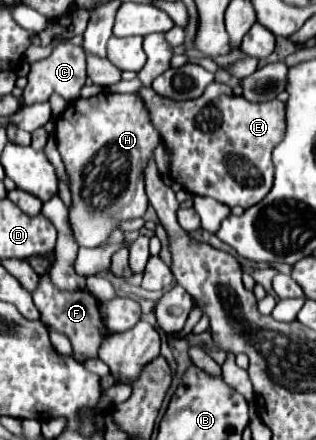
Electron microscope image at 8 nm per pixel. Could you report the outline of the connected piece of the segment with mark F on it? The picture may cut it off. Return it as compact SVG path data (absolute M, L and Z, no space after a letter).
M42 275L40 285L38 285L38 289L32 293L32 297L34 297L34 303L36 303L38 311L40 311L40 315L42 315L40 319L46 321L48 327L54 327L54 329L66 333L66 335L70 337L70 341L72 341L74 351L84 353L84 355L88 355L88 357L96 357L98 347L100 347L100 341L102 341L110 331L104 327L104 323L102 323L102 319L100 319L98 301L96 301L88 291L72 291L72 293L58 291L58 289L50 283L48 275Z

